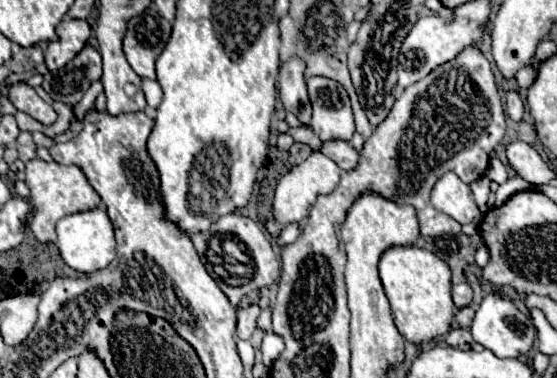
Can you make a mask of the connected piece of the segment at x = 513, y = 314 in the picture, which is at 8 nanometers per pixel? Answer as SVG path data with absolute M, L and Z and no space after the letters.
M487 295L483 303L477 307L471 335L477 343L481 343L485 349L493 351L497 357L519 357L525 355L535 341L535 327L529 319L529 315L521 313L509 299L501 299L499 295Z

